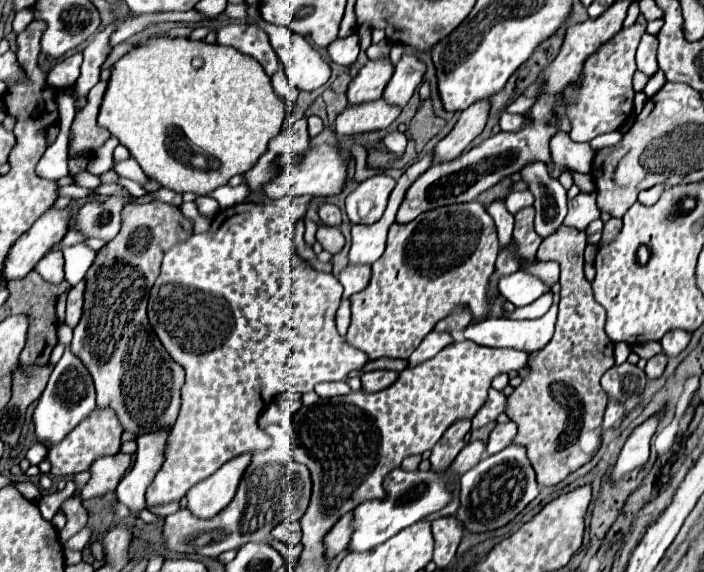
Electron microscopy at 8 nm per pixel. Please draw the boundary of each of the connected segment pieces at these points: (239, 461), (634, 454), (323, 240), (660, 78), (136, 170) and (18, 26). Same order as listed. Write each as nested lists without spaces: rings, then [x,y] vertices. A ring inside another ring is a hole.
[[[249,453],[239,455],[237,459],[231,459],[231,463],[225,463],[219,471],[215,471],[211,479],[203,479],[195,487],[191,487],[191,491],[187,493],[187,509],[199,519],[215,517],[233,499],[239,477],[247,469],[249,461]]]
[[[661,413],[647,419],[643,425],[639,425],[631,433],[631,437],[623,445],[621,455],[619,455],[619,459],[617,459],[617,463],[615,463],[613,471],[611,471],[613,479],[619,479],[619,477],[631,473],[633,469],[641,467],[649,459],[649,441],[651,441],[651,437],[653,437],[653,433],[657,429],[659,417],[661,417]]]
[[[323,225],[317,229],[317,241],[323,245],[325,251],[329,251],[331,255],[339,253],[345,245],[345,237],[341,235],[339,229],[335,227],[329,227],[329,225]]]
[[[659,69],[655,75],[649,78],[649,81],[647,82],[647,85],[645,86],[645,89],[643,92],[646,94],[648,98],[655,95],[666,83],[666,77],[663,71]]]
[[[133,157],[132,162],[121,161],[117,163],[114,170],[121,175],[121,177],[137,181],[143,188],[148,181],[148,177],[144,174],[143,170]]]
[[[30,9],[17,11],[15,17],[15,30],[24,30],[33,19],[34,16]]]

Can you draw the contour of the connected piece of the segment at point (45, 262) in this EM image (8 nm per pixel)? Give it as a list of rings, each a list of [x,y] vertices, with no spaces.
[[[59,249],[49,251],[37,265],[35,271],[49,283],[61,283],[63,281],[63,253]]]

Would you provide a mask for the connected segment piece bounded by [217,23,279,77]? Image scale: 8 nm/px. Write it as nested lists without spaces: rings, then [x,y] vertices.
[[[239,23],[225,25],[217,31],[217,45],[233,47],[243,55],[253,57],[255,61],[261,63],[261,67],[269,77],[279,69],[279,57],[275,55],[267,39],[267,33],[257,25],[239,25]]]

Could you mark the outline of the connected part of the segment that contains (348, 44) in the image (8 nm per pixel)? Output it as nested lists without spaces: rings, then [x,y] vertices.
[[[351,35],[351,37],[347,37],[347,39],[335,39],[335,41],[327,47],[327,51],[329,51],[329,57],[331,57],[335,63],[349,67],[349,65],[355,63],[355,59],[357,59],[357,55],[359,55],[359,37],[357,37],[357,35]]]

